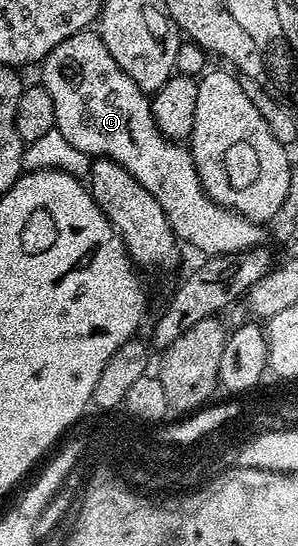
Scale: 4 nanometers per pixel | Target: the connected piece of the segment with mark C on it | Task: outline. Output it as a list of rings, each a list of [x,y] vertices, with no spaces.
[[[94,28],[82,29],[77,35],[69,35],[65,43],[57,43],[53,51],[41,62],[43,77],[41,83],[53,95],[53,111],[55,112],[55,127],[77,147],[77,151],[85,151],[94,159],[108,157],[117,162],[157,203],[161,203],[161,211],[165,211],[165,219],[169,219],[169,227],[176,238],[184,246],[192,245],[200,249],[203,255],[216,257],[226,253],[246,253],[254,251],[264,244],[264,226],[257,221],[250,221],[245,215],[234,213],[223,205],[217,205],[211,196],[203,189],[201,179],[197,175],[197,167],[193,163],[193,155],[186,144],[172,141],[170,137],[161,135],[157,123],[153,119],[151,97],[125,75],[121,67],[117,67],[117,59],[109,55],[109,47],[101,40]]]

